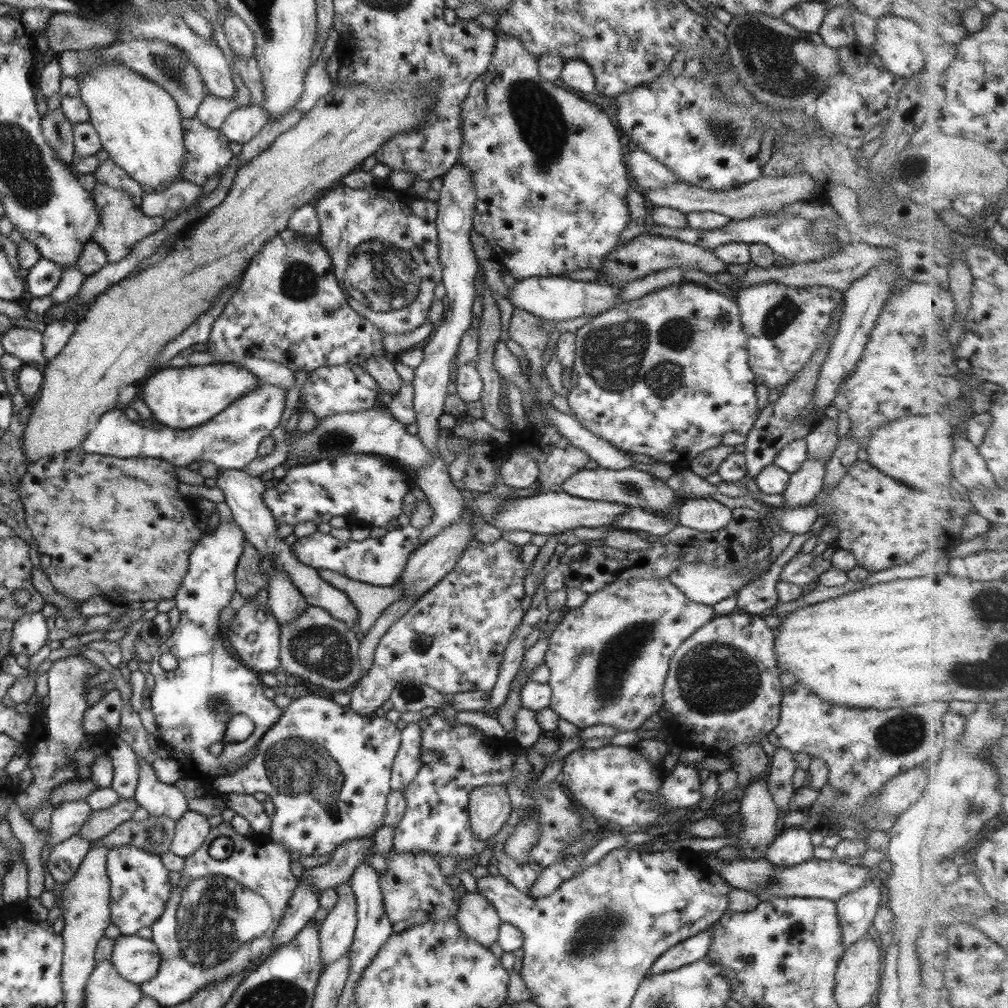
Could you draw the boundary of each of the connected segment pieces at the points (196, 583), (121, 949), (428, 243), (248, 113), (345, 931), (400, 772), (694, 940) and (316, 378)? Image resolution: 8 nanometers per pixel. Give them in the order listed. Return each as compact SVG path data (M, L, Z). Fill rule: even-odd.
M219 522L213 530L205 530L202 524L202 538L197 541L189 553L188 568L185 577L181 581L179 589L173 600L175 608L179 611L179 620L177 626L172 630L171 635L166 638L157 648L153 648L152 661L149 663L149 673L153 675L154 684L149 696L150 711L155 720L159 733L159 746L167 751L171 759L179 762L187 762L184 771L189 770L189 776L198 782L210 785L216 776L228 775L234 773L242 766L236 763L245 752L251 750L269 730L272 724L279 718L282 710L279 710L273 701L263 697L263 684L260 682L258 674L253 673L245 666L241 666L235 658L231 658L225 646L219 639L219 613L223 608L229 605L233 593L235 593L234 573L241 554L245 538L243 531L233 523ZM161 654L171 654L177 661L177 668L173 671L165 672L159 666L159 657ZM235 714L245 714L253 723L251 734L241 742L223 742L223 735L227 721ZM219 742L221 744L220 754L213 755L209 753L209 746ZM228 763L232 763L232 769L223 769Z
M136 935L116 937L109 958L117 974L136 985L153 978L159 966L155 945Z
M373 184L363 190L339 186L327 190L311 203L318 222L318 242L328 256L344 292L345 301L357 314L368 318L385 335L401 335L426 322L433 288L442 283L438 259L436 203L413 198L406 190L395 192L387 186Z
M254 105L239 106L225 118L219 132L229 142L245 144L267 123L267 114L261 110L261 107Z
M348 881L338 884L334 889L337 900L318 925L320 961L323 967L348 952L356 927L356 904Z
M409 722L400 730L400 743L390 772L390 790L402 791L415 778L420 767L421 729Z
M708 928L689 939L678 942L663 952L655 962L651 963L648 976L677 970L681 966L701 960L706 956L709 943Z
M340 364L339 366L322 366L307 374L301 388L295 407L295 413L299 416L304 410L309 410L317 419L322 419L339 413L352 413L369 409L381 409L385 407L376 397L380 395L376 382L366 373L363 366L357 364Z

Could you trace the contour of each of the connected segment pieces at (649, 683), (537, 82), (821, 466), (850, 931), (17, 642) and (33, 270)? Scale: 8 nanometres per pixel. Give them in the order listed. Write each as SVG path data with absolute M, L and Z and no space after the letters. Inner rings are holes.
M629 579L618 580L603 587L603 589L590 593L587 595L582 606L575 609L569 609L563 616L558 625L553 628L552 633L547 639L547 650L544 654L545 667L549 669L549 679L546 682L550 686L550 703L548 707L553 709L553 712L557 714L558 718L571 722L573 726L576 726L580 731L588 726L595 726L596 724L606 724L616 728L619 731L628 731L639 729L642 722L647 719L651 714L656 713L659 707L662 706L662 690L664 687L665 676L669 667L669 661L674 650L686 639L695 632L700 626L703 626L710 618L713 618L715 614L711 606L704 606L700 603L689 601L683 593L679 593L679 590L667 580L653 579L653 580L641 580L641 579Z
M495 34L495 48L487 65L487 70L479 76L470 86L468 94L459 106L459 119L461 119L461 144L458 146L457 158L454 164L462 164L471 174L471 185L475 191L472 208L472 230L475 231L486 245L492 250L492 260L499 264L517 280L531 277L562 277L566 272L591 268L598 270L604 265L604 258L619 243L619 232L625 228L630 216L628 204L625 199L629 191L629 176L626 164L623 162L623 143L619 142L619 131L611 124L606 114L591 106L588 101L578 94L573 94L554 86L539 76L537 59L525 51L521 43L512 36ZM481 93L485 97L484 113L479 116L476 111L475 97Z
M806 459L789 475L781 496L784 505L777 509L804 507L819 494L824 486L825 459Z
M873 880L863 883L857 890L848 892L839 897L835 902L836 913L839 917L840 929L842 932L842 945L848 947L853 941L856 941L860 936L866 933L866 930L871 925L871 921L875 916L879 905L879 890L873 884Z
M41 612L27 613L14 621L9 641L8 654L12 657L19 654L33 656L41 646L47 644L47 628Z
M40 257L29 270L25 270L25 273L28 297L41 298L51 294L51 290L57 286L61 268L57 263Z

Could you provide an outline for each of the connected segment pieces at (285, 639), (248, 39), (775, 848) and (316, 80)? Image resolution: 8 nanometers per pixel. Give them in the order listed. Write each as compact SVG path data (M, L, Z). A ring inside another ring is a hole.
M307 606L299 616L279 624L279 667L293 677L329 688L333 693L348 691L363 672L357 659L358 638L355 631L334 619L321 608Z
M235 13L222 15L220 23L230 50L241 59L253 56L254 36L245 23Z
M788 827L777 832L767 850L764 859L776 866L793 866L809 860L812 848L809 832L799 827Z
M332 28L327 35L325 45L321 48L319 59L309 65L305 76L303 76L304 91L299 96L297 104L291 106L291 110L297 110L301 115L305 115L313 105L316 105L319 98L326 96L331 90L331 80L325 71L325 62L327 58L336 51L334 41L338 38L336 30Z

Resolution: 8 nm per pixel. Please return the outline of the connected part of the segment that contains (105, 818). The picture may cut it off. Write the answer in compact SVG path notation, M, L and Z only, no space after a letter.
M119 798L117 804L110 808L91 811L85 817L85 822L81 824L76 835L89 841L96 841L111 832L117 825L130 820L133 810L137 807L134 799L125 800Z

